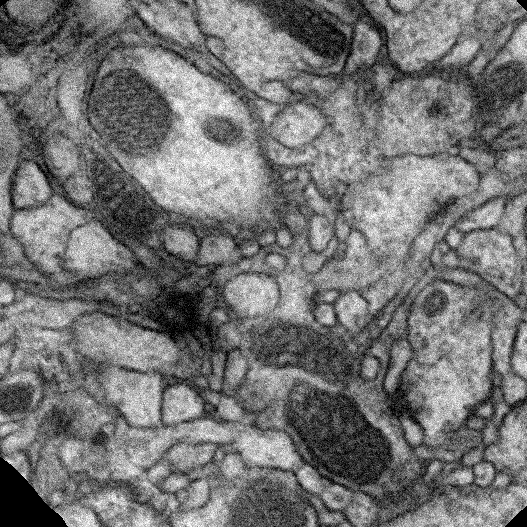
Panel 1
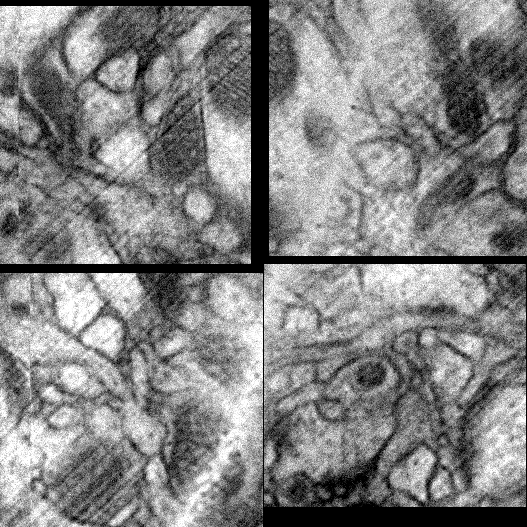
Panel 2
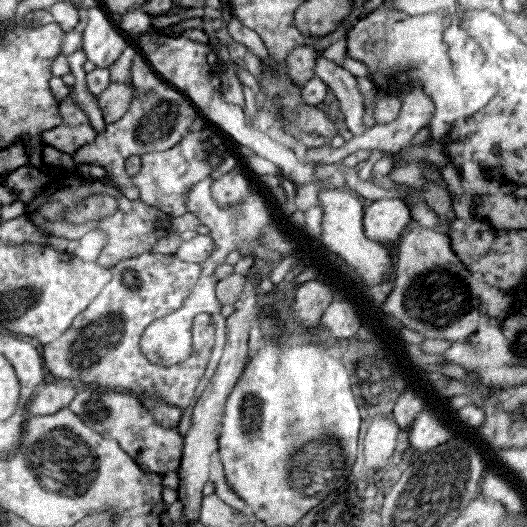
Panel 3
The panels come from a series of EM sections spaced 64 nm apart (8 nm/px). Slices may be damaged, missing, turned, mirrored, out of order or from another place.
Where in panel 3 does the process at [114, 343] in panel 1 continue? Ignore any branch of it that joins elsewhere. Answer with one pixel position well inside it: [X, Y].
[340, 227]

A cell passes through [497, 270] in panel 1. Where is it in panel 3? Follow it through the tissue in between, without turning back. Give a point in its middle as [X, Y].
[76, 130]

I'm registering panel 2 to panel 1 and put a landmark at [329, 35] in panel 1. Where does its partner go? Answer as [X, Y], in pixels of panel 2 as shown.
[470, 114]

